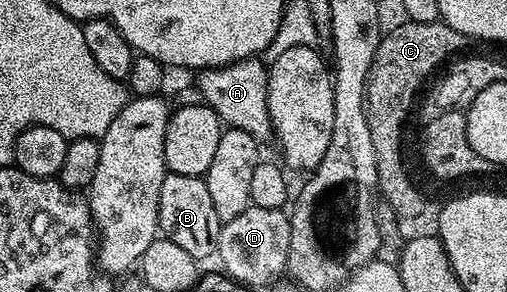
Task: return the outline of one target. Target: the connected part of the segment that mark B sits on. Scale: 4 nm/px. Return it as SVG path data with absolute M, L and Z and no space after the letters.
M168 172L161 182L159 198L159 232L162 239L177 242L177 246L181 246L181 250L186 250L190 256L202 258L215 252L220 227L206 179Z

